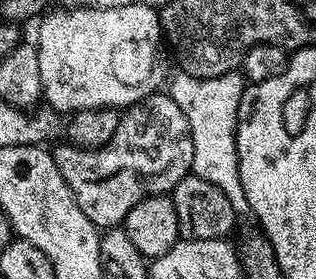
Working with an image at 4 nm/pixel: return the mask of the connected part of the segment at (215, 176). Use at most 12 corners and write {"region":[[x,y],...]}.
{"region":[[238,70],[181,71],[168,94],[192,134],[193,175],[224,190],[235,217],[240,186],[236,130],[248,87]]}

